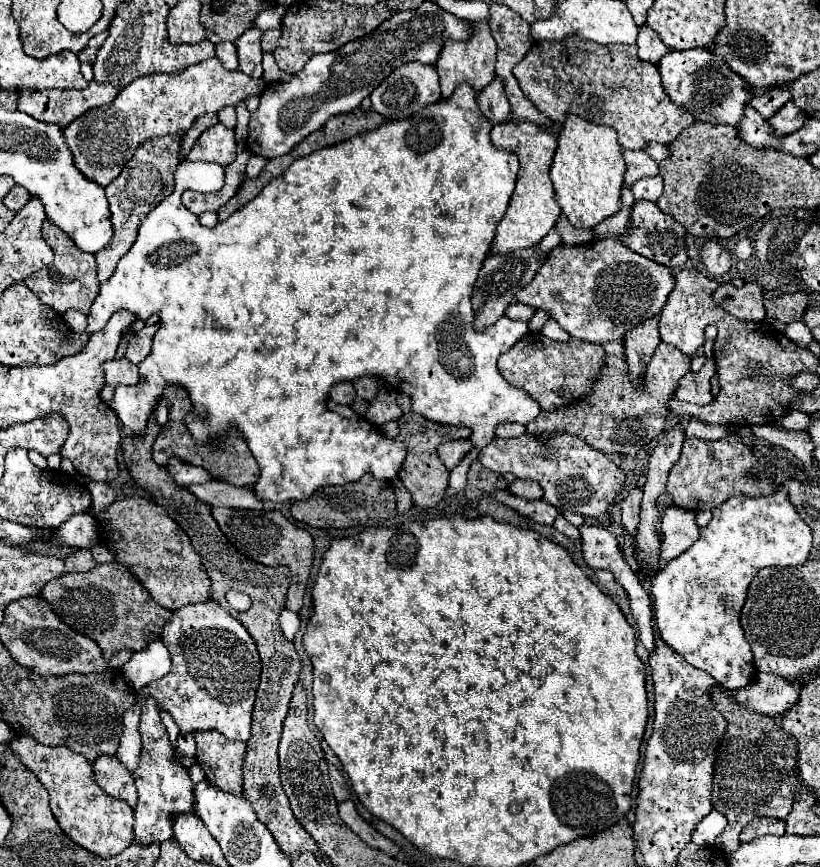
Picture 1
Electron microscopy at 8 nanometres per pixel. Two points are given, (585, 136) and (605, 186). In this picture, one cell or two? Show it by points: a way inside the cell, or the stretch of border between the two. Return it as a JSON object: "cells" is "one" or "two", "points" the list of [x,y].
{"cells":"one","points":[[592,169]]}

